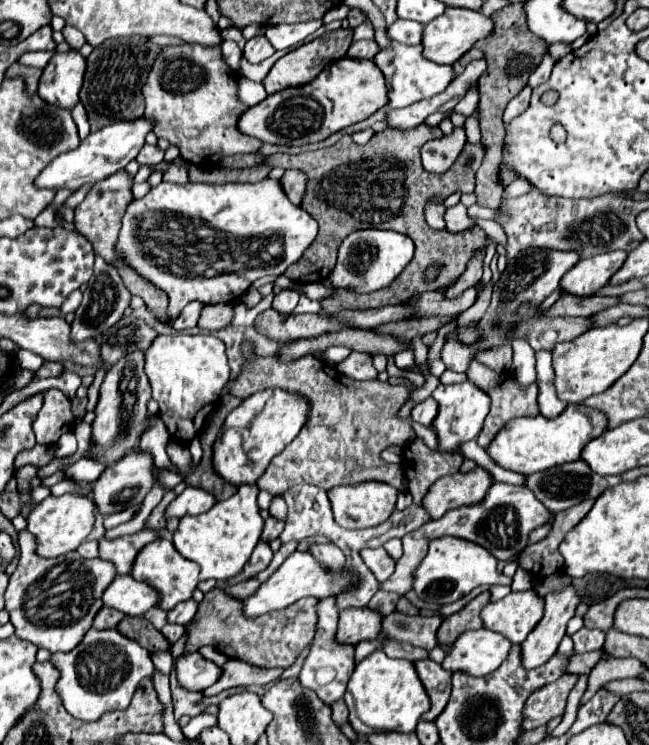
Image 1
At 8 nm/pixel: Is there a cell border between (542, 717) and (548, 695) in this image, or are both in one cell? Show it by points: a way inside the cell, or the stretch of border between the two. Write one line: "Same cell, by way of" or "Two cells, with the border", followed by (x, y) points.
Same cell, by way of (550, 705)

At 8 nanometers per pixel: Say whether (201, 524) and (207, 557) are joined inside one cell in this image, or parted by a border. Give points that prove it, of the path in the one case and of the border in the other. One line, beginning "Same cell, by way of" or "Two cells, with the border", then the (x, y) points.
Same cell, by way of (203, 541)

